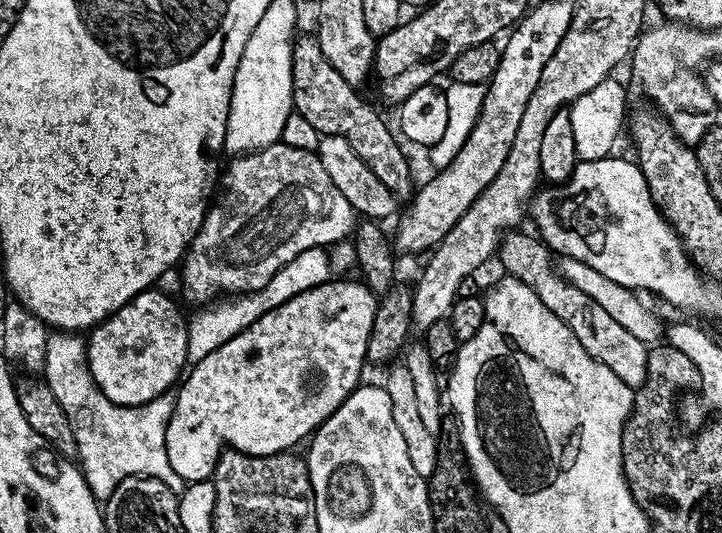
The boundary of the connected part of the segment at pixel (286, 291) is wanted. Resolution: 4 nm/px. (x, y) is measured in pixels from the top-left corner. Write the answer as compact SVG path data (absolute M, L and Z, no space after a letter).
M311 248L309 252L298 254L298 258L294 258L294 262L290 262L282 270L278 270L278 274L274 274L274 278L270 282L266 282L266 286L262 286L262 290L236 294L231 298L220 298L196 310L196 313L187 321L188 364L197 364L199 360L206 358L206 354L214 354L214 350L218 350L218 346L230 342L230 338L234 338L239 332L246 330L254 322L258 322L258 318L262 318L262 314L282 306L282 302L290 302L290 298L319 284L328 283L330 273L328 273L326 253L324 248Z

